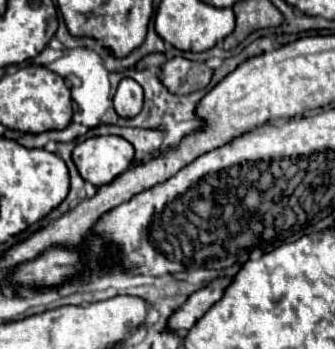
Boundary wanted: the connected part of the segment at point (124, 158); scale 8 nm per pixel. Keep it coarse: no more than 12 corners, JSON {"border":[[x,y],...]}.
{"border":[[116,135],[90,137],[72,159],[102,187],[130,167],[134,147]]}

